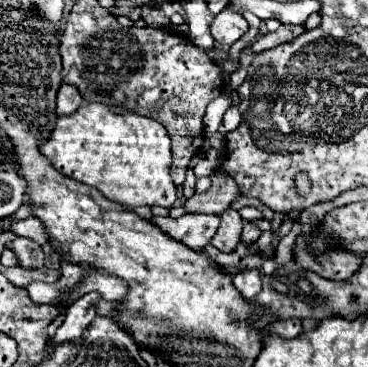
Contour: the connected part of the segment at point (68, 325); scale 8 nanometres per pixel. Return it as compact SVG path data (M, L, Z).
M92 291L92 293L86 293L84 297L76 299L72 305L68 305L66 307L66 319L58 327L56 335L50 341L58 345L64 341L80 339L84 335L84 331L88 329L88 325L92 323L92 319L96 317L96 305L100 299L102 299L102 295Z

